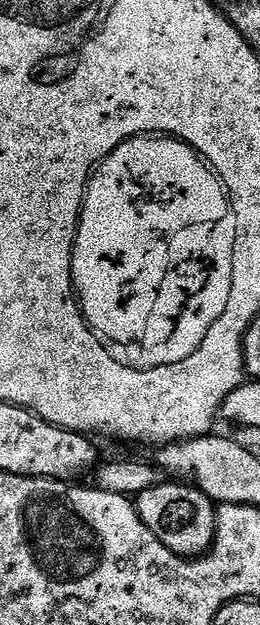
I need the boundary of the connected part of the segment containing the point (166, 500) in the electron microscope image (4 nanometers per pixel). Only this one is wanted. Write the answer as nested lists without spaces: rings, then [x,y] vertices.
[[[164,481],[153,489],[145,489],[145,493],[134,496],[133,502],[149,533],[153,533],[153,537],[157,537],[157,541],[161,541],[161,545],[165,545],[165,549],[174,555],[198,557],[210,552],[217,530],[217,507],[198,487],[183,481]]]

